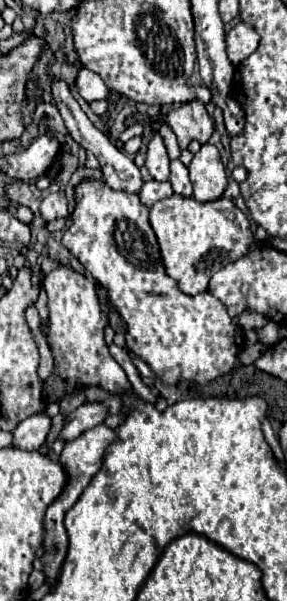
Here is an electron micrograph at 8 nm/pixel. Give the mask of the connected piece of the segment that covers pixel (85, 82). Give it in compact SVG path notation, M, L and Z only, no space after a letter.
M81 67L77 73L77 89L79 89L79 95L87 103L97 101L97 99L107 99L107 95L109 95L109 89L105 87L103 79L85 67Z

